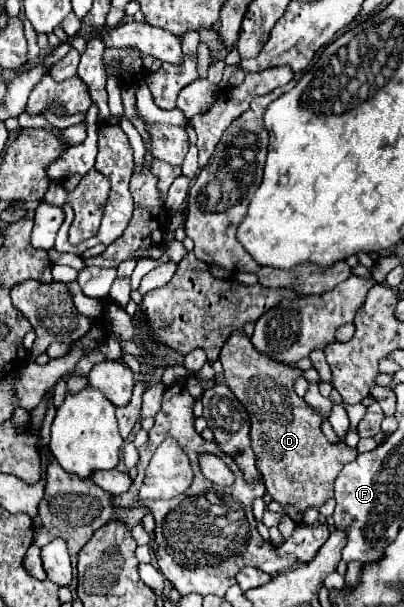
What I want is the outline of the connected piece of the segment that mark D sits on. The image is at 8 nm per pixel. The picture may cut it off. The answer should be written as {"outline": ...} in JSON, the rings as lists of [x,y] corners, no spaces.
{"outline":[[[243,328],[233,330],[221,348],[219,360],[231,392],[249,410],[253,452],[263,470],[267,492],[281,504],[293,504],[301,512],[309,506],[321,506],[333,496],[333,482],[341,468],[357,458],[357,450],[345,444],[331,444],[321,432],[323,416],[293,392],[293,382],[301,370],[273,358],[267,358],[251,344]]]}

